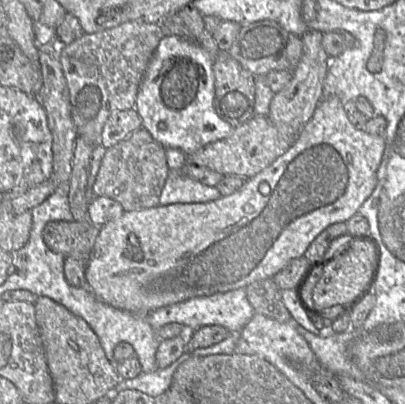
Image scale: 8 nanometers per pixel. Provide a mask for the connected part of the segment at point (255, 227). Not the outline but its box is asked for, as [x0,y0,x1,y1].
[85,96,385,314]

